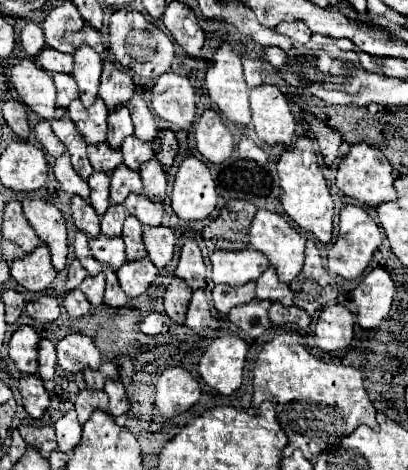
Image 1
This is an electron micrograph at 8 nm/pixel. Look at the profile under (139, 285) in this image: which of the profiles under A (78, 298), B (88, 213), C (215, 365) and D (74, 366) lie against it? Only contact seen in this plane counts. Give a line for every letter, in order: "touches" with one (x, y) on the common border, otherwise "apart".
A: apart
B: apart
C: apart
D: apart

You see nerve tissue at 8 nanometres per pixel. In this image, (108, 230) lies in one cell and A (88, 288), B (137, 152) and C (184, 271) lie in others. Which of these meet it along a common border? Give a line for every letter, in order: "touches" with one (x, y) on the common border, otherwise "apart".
A: apart
B: apart
C: apart

